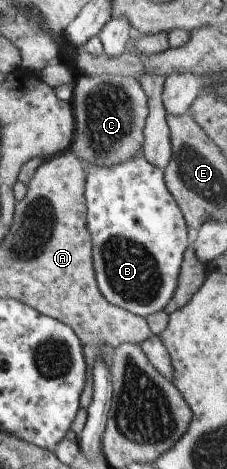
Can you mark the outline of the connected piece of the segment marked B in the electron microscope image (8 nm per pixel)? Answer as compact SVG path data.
M133 155L124 162L119 162L115 165L89 165L83 164L84 168L84 206L86 207L85 214L85 229L88 233L90 244L92 245L92 270L94 271L94 280L99 290L99 293L111 305L117 306L122 310L128 311L134 316L145 319L148 315L155 313L165 307L165 304L171 299L174 289L176 288L177 278L179 275L180 265L184 251L188 244L186 236L186 224L182 218L182 213L175 205L173 198L167 191L164 173L158 167L150 164L142 158L141 155Z

